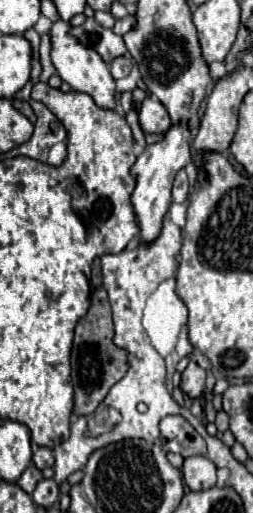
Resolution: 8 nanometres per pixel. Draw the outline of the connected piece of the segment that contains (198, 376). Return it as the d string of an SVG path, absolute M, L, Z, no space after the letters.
M189 360L189 366L181 374L181 390L189 398L199 398L205 388L205 370L197 366L195 360Z

